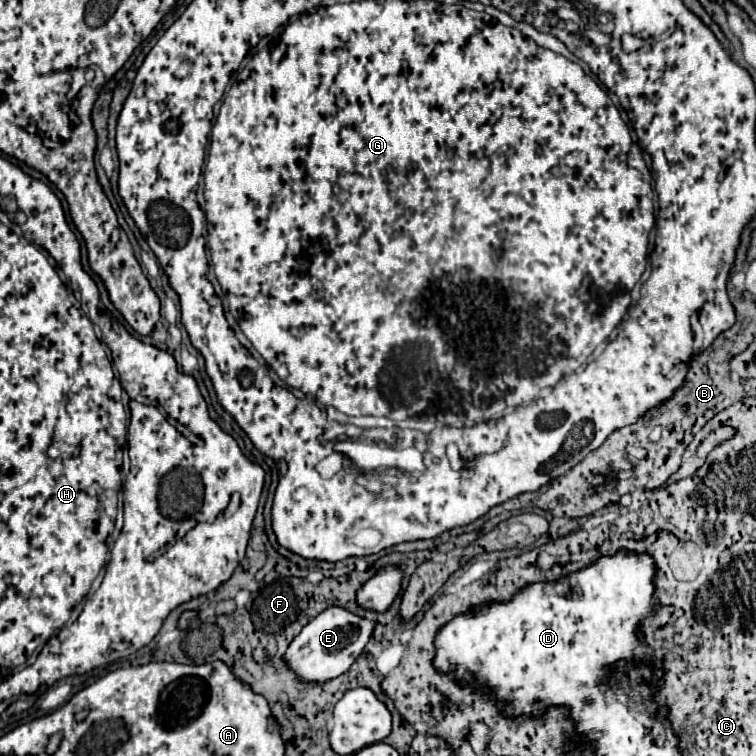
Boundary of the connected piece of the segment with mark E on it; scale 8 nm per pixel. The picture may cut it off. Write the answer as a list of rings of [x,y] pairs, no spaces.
[[[329,607],[323,613],[319,613],[313,621],[309,621],[301,629],[301,633],[289,643],[283,661],[295,673],[297,681],[321,685],[329,679],[343,675],[355,663],[355,659],[361,655],[363,647],[367,645],[373,629],[375,629],[373,621],[349,613],[343,607]]]

